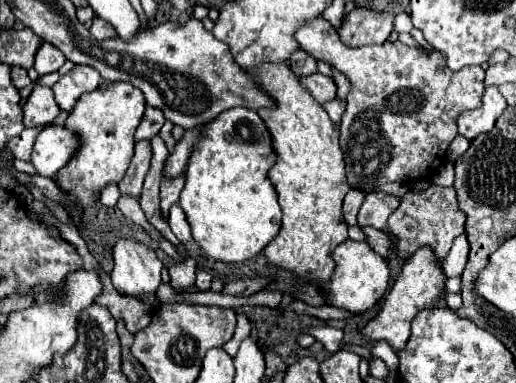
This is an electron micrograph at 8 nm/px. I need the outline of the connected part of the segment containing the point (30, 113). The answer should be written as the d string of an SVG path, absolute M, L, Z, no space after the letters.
M36 86L30 94L28 102L24 104L24 126L48 126L56 120L60 114L60 108L56 106L56 100L52 96L52 88Z

